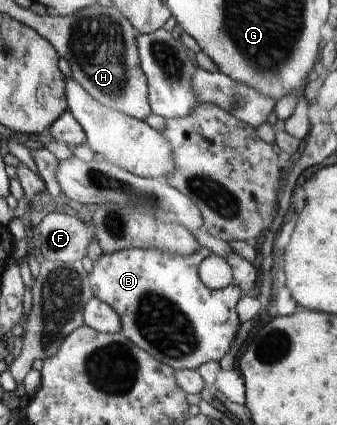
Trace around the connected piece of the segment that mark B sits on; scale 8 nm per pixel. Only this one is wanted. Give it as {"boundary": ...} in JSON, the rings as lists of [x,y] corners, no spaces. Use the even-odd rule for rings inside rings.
{"boundary":[[[202,245],[196,254],[186,258],[162,250],[139,248],[112,252],[112,254],[103,252],[102,256],[92,264],[92,271],[88,275],[93,296],[114,308],[114,312],[120,316],[124,336],[138,348],[174,370],[197,370],[202,363],[219,361],[230,350],[234,334],[239,331],[239,325],[242,324],[236,314],[236,304],[243,295],[242,290],[234,284],[210,290],[204,286],[204,282],[198,276],[200,263],[212,253]]]}

